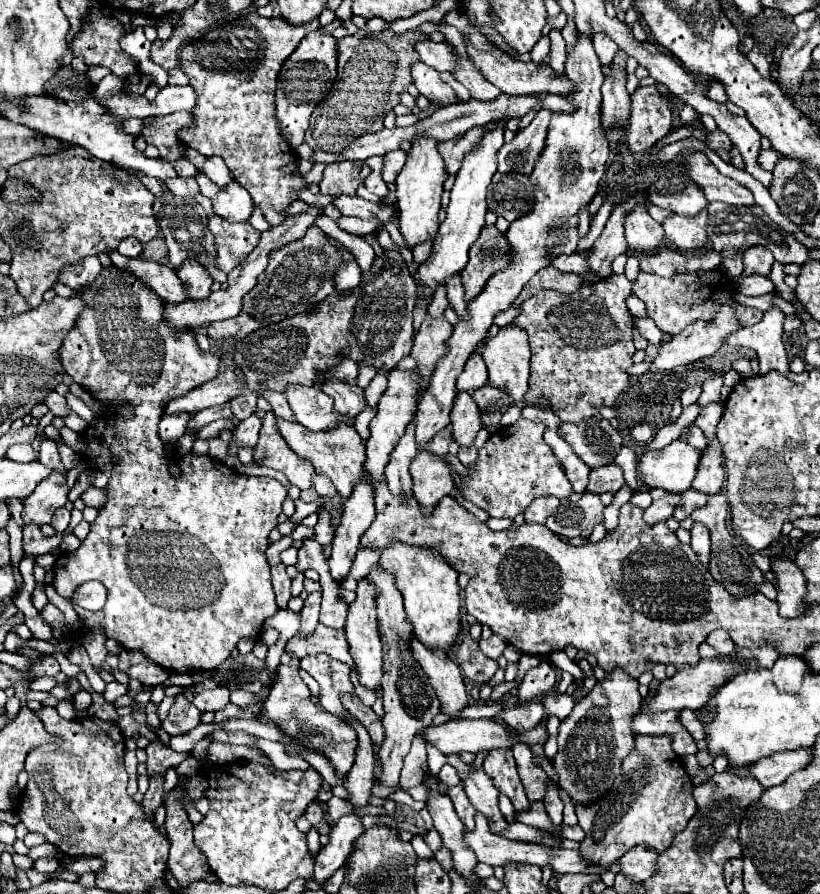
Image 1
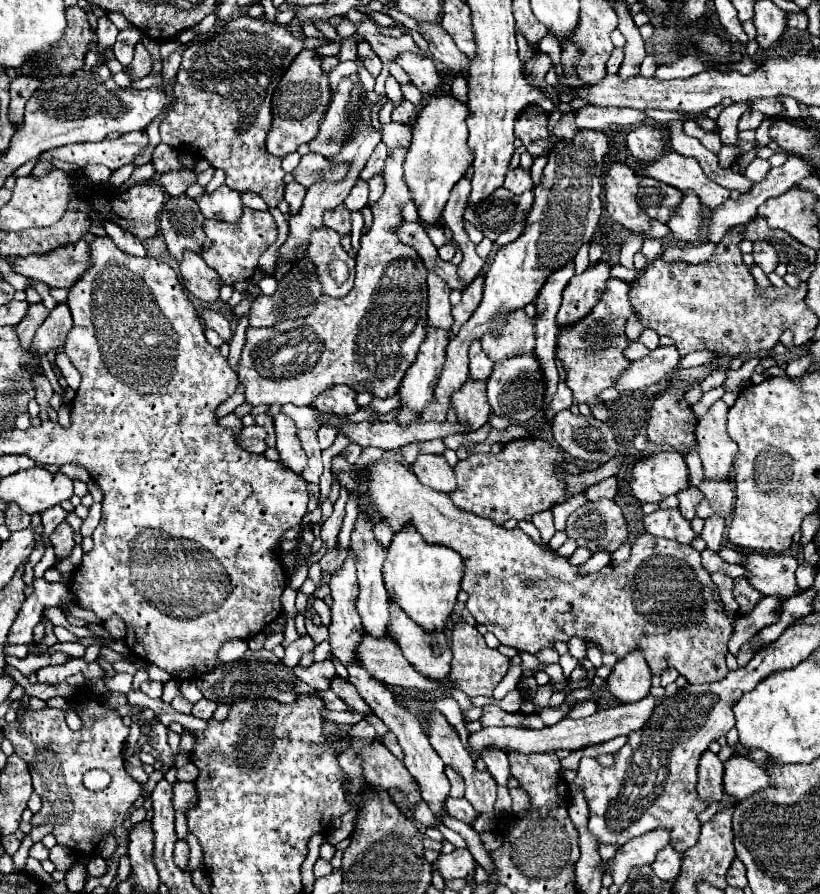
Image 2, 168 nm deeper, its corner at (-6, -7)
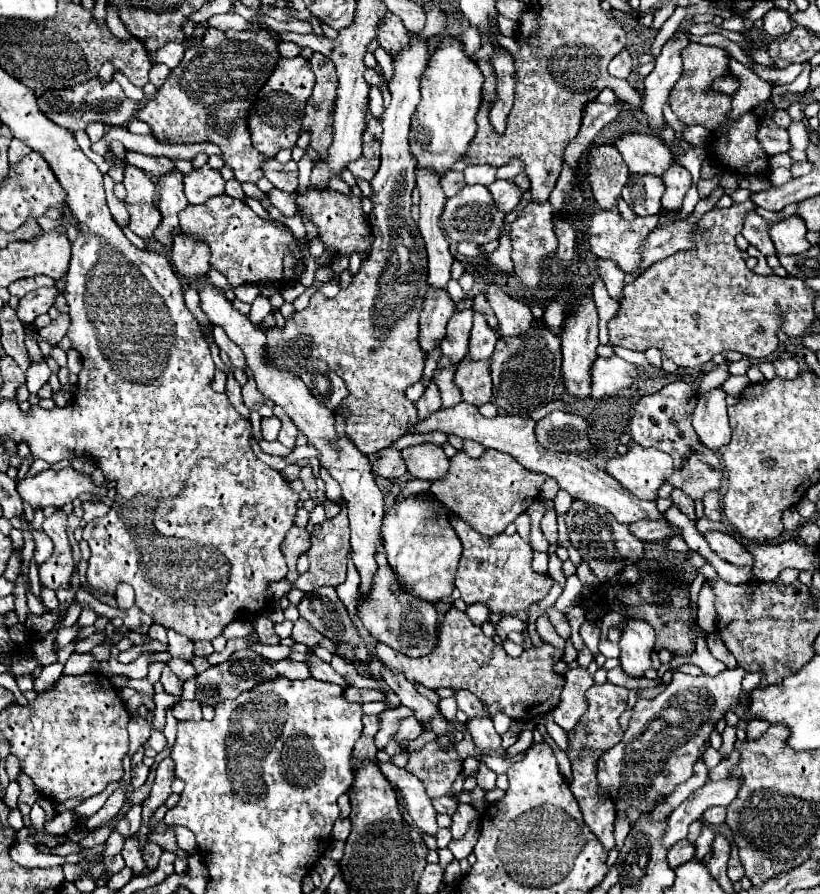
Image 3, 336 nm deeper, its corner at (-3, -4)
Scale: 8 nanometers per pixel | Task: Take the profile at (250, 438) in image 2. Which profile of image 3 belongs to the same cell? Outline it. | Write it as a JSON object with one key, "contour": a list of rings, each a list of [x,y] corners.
{"contour":[[[263,437],[261,439],[255,439],[257,445],[261,447],[263,453],[269,453],[269,455],[277,455],[277,457],[285,457],[287,453],[291,453],[291,449],[285,449],[279,441],[265,441]]]}

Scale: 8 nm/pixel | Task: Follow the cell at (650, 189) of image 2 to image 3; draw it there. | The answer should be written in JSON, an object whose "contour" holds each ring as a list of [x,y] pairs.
{"contour":[[[629,175],[623,187],[625,203],[641,217],[657,215],[661,211],[661,195],[665,193],[665,183],[653,175]]]}

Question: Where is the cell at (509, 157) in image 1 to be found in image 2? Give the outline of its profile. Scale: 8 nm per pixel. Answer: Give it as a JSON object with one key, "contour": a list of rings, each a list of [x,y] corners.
{"contour":[[[516,168],[506,172],[506,180],[502,184],[506,190],[514,192],[514,194],[522,194],[526,190],[532,190],[532,178],[530,172],[526,172],[524,168]]]}

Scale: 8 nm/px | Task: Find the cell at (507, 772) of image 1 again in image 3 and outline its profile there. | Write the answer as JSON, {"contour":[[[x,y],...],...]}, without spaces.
{"contour":[[[471,719],[467,723],[467,729],[473,737],[473,743],[477,749],[483,749],[483,751],[495,751],[501,747],[501,737],[499,733],[493,729],[493,721],[491,719]]]}

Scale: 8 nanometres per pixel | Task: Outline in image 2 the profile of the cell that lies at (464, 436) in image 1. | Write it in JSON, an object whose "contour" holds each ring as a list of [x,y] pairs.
{"contour":[[[468,380],[454,396],[452,408],[458,414],[458,420],[468,420],[472,430],[488,422],[490,404],[486,398],[486,384],[482,380]]]}

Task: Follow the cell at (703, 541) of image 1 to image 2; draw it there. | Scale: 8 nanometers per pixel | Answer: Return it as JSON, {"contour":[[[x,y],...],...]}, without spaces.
{"contour":[[[710,516],[706,518],[704,530],[702,530],[702,540],[706,542],[706,546],[714,552],[720,550],[720,542],[722,542],[722,534],[724,534],[724,518],[722,516]]]}

